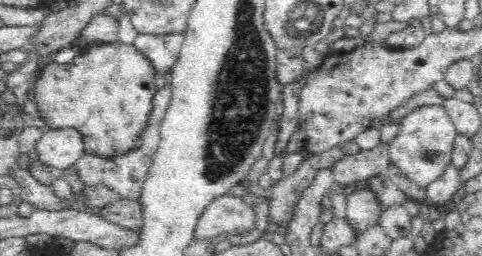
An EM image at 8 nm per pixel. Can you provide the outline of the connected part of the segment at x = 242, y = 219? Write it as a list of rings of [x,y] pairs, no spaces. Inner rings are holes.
[[[229,193],[216,197],[202,211],[195,228],[198,240],[211,239],[220,234],[240,236],[256,228],[256,205]]]

